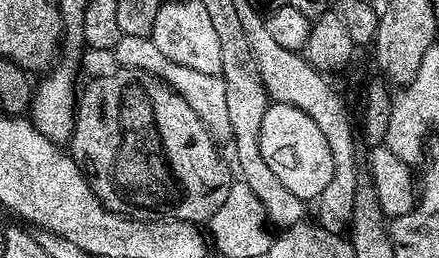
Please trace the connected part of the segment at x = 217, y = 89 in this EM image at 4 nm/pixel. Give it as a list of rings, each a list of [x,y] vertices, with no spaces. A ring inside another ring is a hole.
[[[122,34],[112,48],[113,55],[115,59],[113,62],[117,66],[131,67],[152,73],[164,80],[169,87],[178,91],[180,97],[184,97],[184,101],[188,101],[188,105],[192,105],[192,109],[196,109],[196,115],[200,117],[200,121],[204,121],[204,125],[210,130],[215,140],[223,141],[222,139],[229,140],[231,138],[228,100],[224,97],[224,81],[221,75],[200,73],[197,69],[190,69],[188,65],[180,65],[179,62],[172,61],[165,53],[160,53],[160,48],[150,40],[149,34],[144,36]]]

